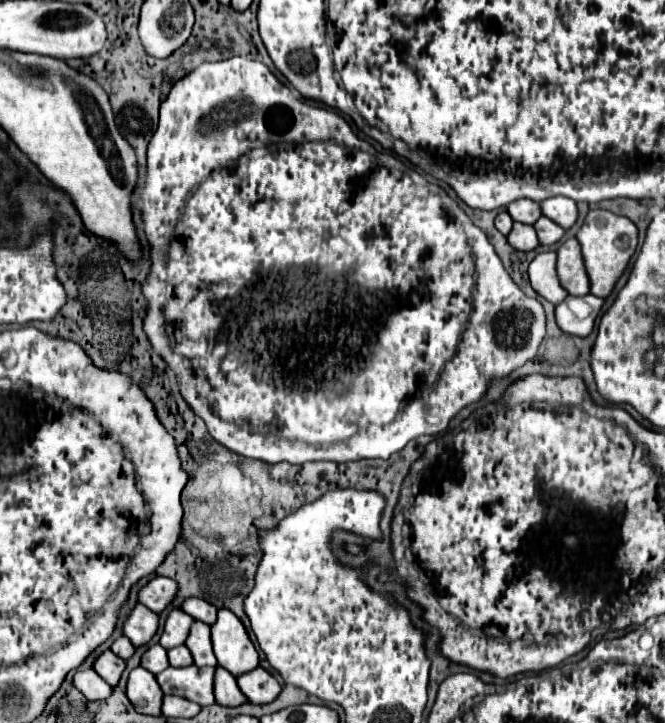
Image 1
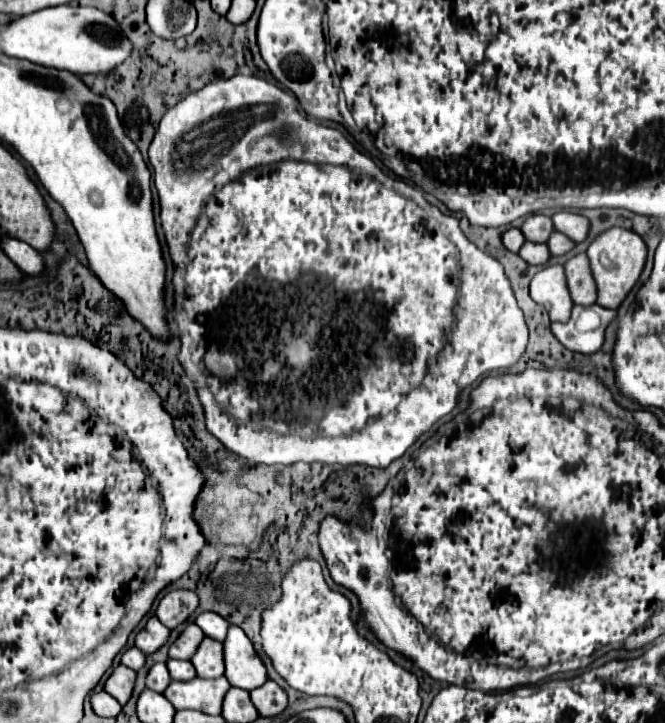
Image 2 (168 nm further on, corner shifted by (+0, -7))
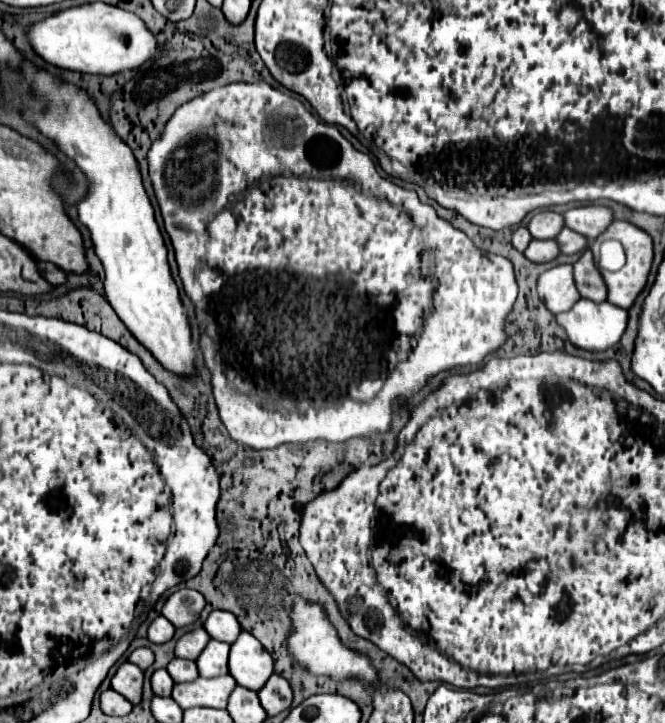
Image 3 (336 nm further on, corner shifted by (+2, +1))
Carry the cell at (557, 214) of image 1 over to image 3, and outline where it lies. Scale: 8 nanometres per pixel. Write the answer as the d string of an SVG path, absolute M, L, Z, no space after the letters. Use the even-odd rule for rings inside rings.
M582 205L582 207L572 207L564 215L566 227L572 231L578 231L586 239L596 239L608 223L612 223L612 211L602 207L602 205Z

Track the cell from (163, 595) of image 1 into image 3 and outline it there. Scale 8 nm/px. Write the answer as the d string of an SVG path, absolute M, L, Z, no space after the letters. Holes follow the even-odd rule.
M178 589L166 599L166 603L162 607L162 615L168 621L172 621L174 627L184 627L198 619L204 605L206 605L206 601L198 591Z

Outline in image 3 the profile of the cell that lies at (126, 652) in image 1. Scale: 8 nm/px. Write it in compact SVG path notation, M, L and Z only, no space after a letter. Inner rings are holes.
M138 647L138 649L134 649L130 653L128 661L134 663L134 665L138 665L140 669L148 669L154 663L154 653L148 647Z

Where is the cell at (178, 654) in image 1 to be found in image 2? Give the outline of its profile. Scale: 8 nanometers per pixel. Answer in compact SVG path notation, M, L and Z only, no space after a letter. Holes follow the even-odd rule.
M170 659L166 665L168 665L168 671L170 671L170 675L172 675L174 681L188 681L188 679L194 679L196 677L194 665L190 661Z

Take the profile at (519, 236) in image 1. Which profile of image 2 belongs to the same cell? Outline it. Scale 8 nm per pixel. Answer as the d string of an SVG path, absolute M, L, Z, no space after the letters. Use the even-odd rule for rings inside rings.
M530 241L522 245L522 251L518 255L530 265L544 265L552 257L546 243L530 243Z

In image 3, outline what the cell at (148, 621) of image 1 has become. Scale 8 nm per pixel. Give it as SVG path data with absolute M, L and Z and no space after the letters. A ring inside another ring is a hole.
M158 615L148 627L150 643L166 643L172 639L172 635L174 635L174 625L162 615Z

